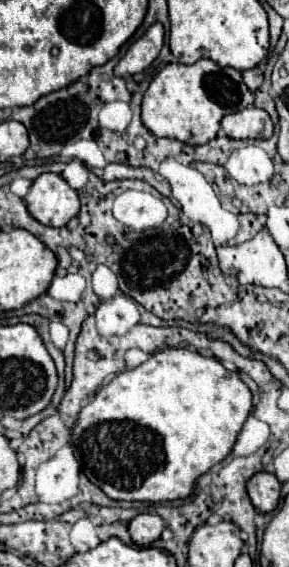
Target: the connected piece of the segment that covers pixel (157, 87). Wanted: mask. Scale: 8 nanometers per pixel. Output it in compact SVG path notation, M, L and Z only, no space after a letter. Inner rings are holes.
M201 59L195 65L171 63L163 67L143 95L141 121L157 137L177 139L187 145L205 145L215 139L219 121L235 111L253 105L253 93L241 79L241 71L219 67L211 59Z

